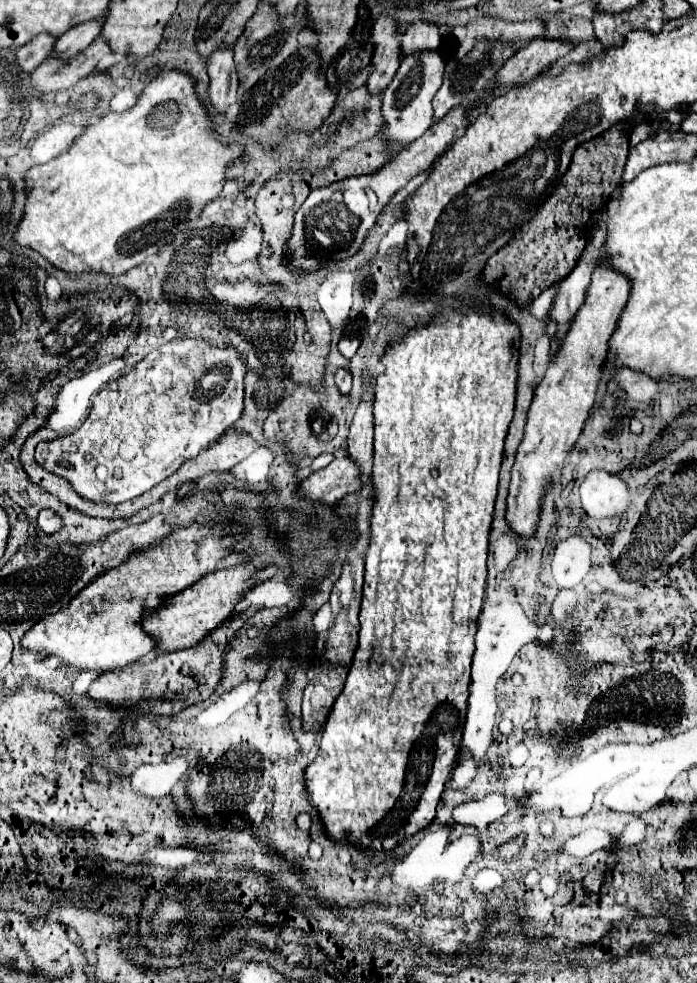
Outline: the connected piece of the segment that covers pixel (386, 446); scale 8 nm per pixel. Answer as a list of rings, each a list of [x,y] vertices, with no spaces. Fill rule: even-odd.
[[[469,307],[463,311],[443,309],[427,327],[409,331],[401,343],[393,343],[385,357],[385,373],[375,379],[375,437],[373,437],[373,473],[371,485],[375,491],[375,501],[371,509],[371,537],[365,557],[365,585],[361,601],[361,631],[359,645],[351,663],[351,671],[345,681],[345,689],[337,697],[327,723],[323,727],[323,737],[319,745],[319,755],[305,771],[307,797],[313,809],[319,813],[319,821],[327,839],[347,841],[359,851],[391,853],[405,839],[415,837],[419,831],[427,829],[435,819],[437,803],[445,791],[451,769],[457,761],[461,749],[463,723],[469,699],[469,669],[471,657],[475,653],[475,633],[477,619],[483,607],[485,585],[487,585],[487,539],[493,521],[493,503],[497,495],[499,467],[503,459],[503,441],[513,419],[515,403],[515,381],[517,381],[517,359],[519,359],[519,331],[501,313],[475,313]]]

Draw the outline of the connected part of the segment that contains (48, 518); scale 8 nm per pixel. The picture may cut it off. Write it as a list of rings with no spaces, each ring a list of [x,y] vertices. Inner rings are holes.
[[[47,509],[47,513],[39,513],[39,517],[37,517],[37,529],[43,531],[45,535],[53,535],[61,527],[63,527],[63,519],[61,519],[59,513],[49,511],[49,509]]]

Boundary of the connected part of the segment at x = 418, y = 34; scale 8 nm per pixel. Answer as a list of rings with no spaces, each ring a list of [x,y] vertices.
[[[417,21],[409,25],[407,33],[401,37],[401,53],[403,55],[417,55],[423,51],[437,51],[441,37],[435,25]]]

